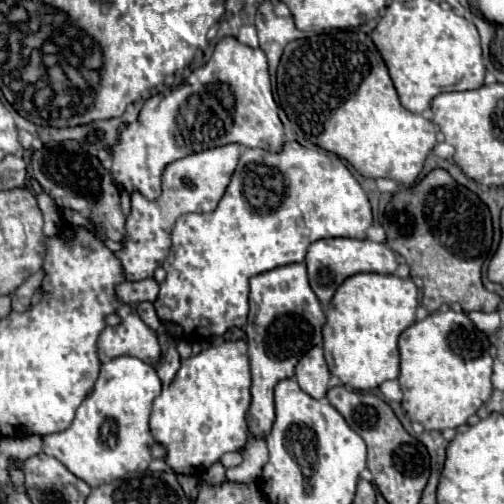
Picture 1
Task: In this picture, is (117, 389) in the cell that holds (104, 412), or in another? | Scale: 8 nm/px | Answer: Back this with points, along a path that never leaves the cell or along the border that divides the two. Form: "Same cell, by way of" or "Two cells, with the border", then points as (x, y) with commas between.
Same cell, by way of (105, 404)

